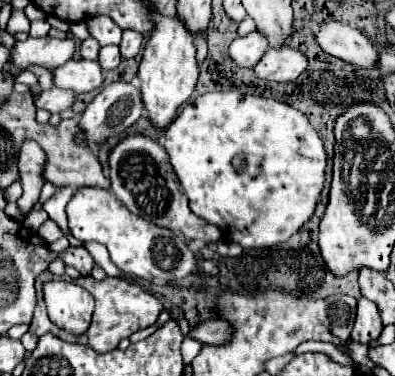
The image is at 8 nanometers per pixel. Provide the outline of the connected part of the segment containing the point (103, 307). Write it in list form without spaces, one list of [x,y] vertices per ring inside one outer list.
[[[46,270],[38,276],[35,282],[37,305],[32,323],[30,323],[30,333],[38,335],[38,337],[44,335],[44,333],[54,333],[56,337],[60,337],[60,339],[64,339],[64,341],[70,341],[70,343],[84,343],[84,345],[90,345],[92,349],[96,349],[98,353],[104,353],[104,351],[116,349],[116,345],[118,345],[122,339],[130,337],[130,335],[136,333],[138,329],[144,329],[144,327],[152,325],[152,323],[158,319],[160,311],[162,311],[162,303],[160,303],[154,295],[146,293],[142,287],[138,287],[138,285],[134,285],[134,283],[128,283],[126,279],[106,277],[106,279],[102,279],[102,281],[96,281],[92,275],[88,275],[88,277],[78,277],[76,283],[78,283],[80,287],[84,287],[86,291],[90,291],[92,297],[96,299],[96,309],[94,309],[92,323],[90,323],[90,327],[88,327],[88,331],[82,333],[82,335],[75,336],[63,329],[58,329],[48,317],[42,292],[42,284],[55,279],[73,281],[73,279],[69,278],[67,275],[59,277],[52,274],[49,270]]]

